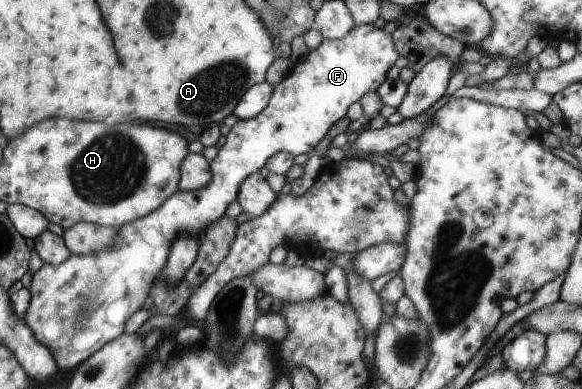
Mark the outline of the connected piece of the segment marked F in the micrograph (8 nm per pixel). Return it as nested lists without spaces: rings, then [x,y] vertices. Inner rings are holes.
[[[357,24],[345,34],[345,37],[338,40],[323,38],[323,41],[319,44],[319,47],[316,47],[313,51],[310,51],[304,61],[293,64],[281,82],[273,87],[267,105],[259,113],[257,113],[257,115],[237,120],[237,122],[230,127],[228,133],[226,134],[226,141],[224,145],[221,149],[218,149],[217,156],[208,162],[212,176],[207,185],[204,185],[198,190],[191,190],[188,192],[182,192],[178,189],[172,196],[169,196],[151,213],[145,214],[142,218],[136,219],[135,221],[123,224],[117,230],[116,236],[114,237],[114,243],[109,248],[106,248],[101,252],[97,252],[95,257],[93,253],[88,254],[87,256],[71,254],[59,265],[52,266],[51,264],[42,264],[40,269],[32,274],[31,282],[28,288],[29,293],[31,294],[31,299],[29,300],[28,308],[25,310],[24,323],[31,330],[31,333],[34,335],[35,339],[49,350],[49,353],[51,353],[54,362],[56,363],[56,367],[58,369],[65,369],[65,371],[67,371],[67,369],[72,371],[78,363],[81,363],[81,361],[87,359],[88,355],[91,355],[94,351],[97,351],[104,343],[107,343],[114,337],[117,337],[123,331],[123,324],[129,315],[139,310],[143,301],[146,300],[150,285],[153,281],[155,281],[157,273],[159,273],[159,271],[161,271],[164,267],[170,243],[173,239],[175,239],[175,236],[180,236],[181,232],[189,232],[198,239],[198,233],[202,229],[205,229],[205,227],[209,224],[212,224],[212,221],[218,220],[221,216],[223,216],[225,209],[227,209],[227,205],[236,199],[238,185],[241,181],[243,181],[250,173],[258,172],[259,169],[264,166],[264,163],[270,155],[273,155],[275,152],[289,152],[294,156],[301,153],[309,154],[315,145],[317,145],[317,142],[325,135],[325,133],[327,133],[329,127],[331,127],[337,119],[341,119],[346,115],[346,109],[348,108],[348,105],[351,105],[351,102],[357,101],[365,92],[376,91],[377,86],[381,85],[381,82],[385,79],[388,69],[393,66],[393,62],[398,56],[399,55],[395,49],[394,41],[392,40],[391,35],[387,32],[385,33],[385,31],[381,28],[375,29],[375,27],[372,27],[371,24]]]

